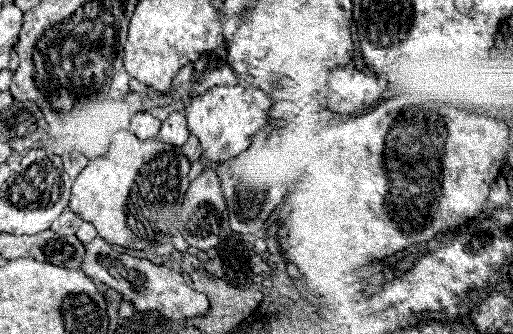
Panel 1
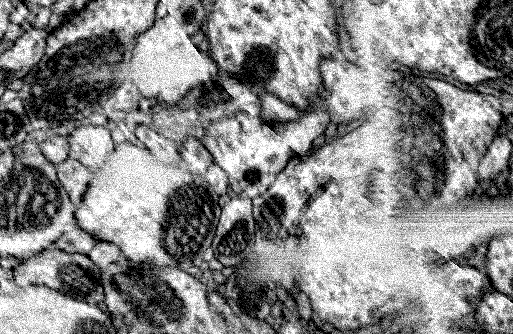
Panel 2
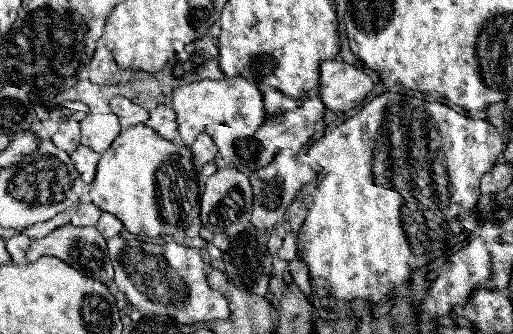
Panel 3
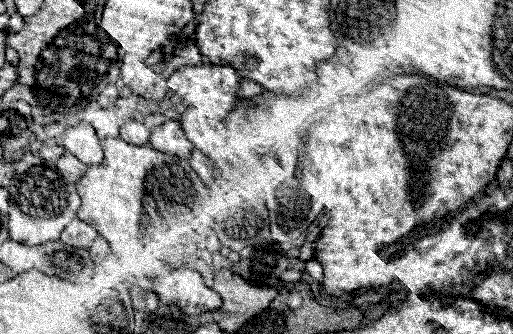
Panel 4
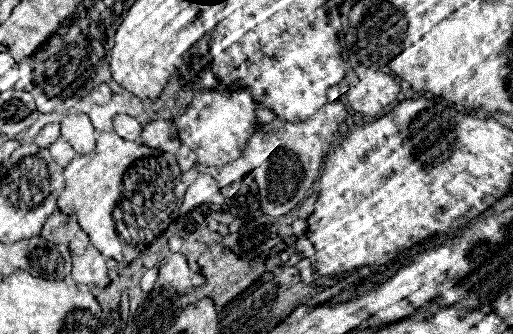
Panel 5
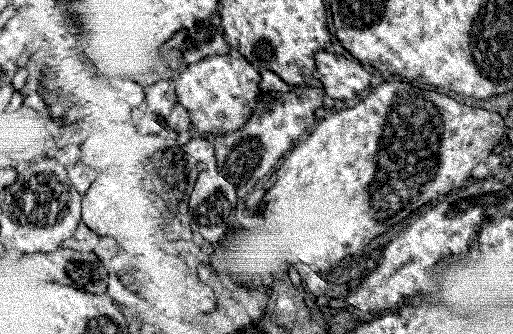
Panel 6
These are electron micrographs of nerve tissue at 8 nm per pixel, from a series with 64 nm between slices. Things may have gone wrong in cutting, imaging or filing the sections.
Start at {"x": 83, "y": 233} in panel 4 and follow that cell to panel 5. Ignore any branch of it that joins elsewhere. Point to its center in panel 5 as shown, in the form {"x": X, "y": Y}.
{"x": 59, "y": 228}

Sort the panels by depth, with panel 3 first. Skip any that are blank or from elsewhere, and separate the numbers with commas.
3, 2, 6, 1, 4, 5

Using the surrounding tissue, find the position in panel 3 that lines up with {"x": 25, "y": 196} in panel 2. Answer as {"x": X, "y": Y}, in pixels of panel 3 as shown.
{"x": 41, "y": 175}

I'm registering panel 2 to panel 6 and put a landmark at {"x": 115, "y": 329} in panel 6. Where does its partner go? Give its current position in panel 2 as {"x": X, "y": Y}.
{"x": 106, "y": 332}

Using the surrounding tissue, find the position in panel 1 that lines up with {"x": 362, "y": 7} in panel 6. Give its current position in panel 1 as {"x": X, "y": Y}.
{"x": 389, "y": 24}

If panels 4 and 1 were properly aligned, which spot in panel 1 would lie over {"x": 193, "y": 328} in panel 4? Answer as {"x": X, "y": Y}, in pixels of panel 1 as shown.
{"x": 175, "y": 330}

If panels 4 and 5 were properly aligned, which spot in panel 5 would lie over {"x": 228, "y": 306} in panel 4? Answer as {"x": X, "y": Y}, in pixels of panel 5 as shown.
{"x": 219, "y": 284}

